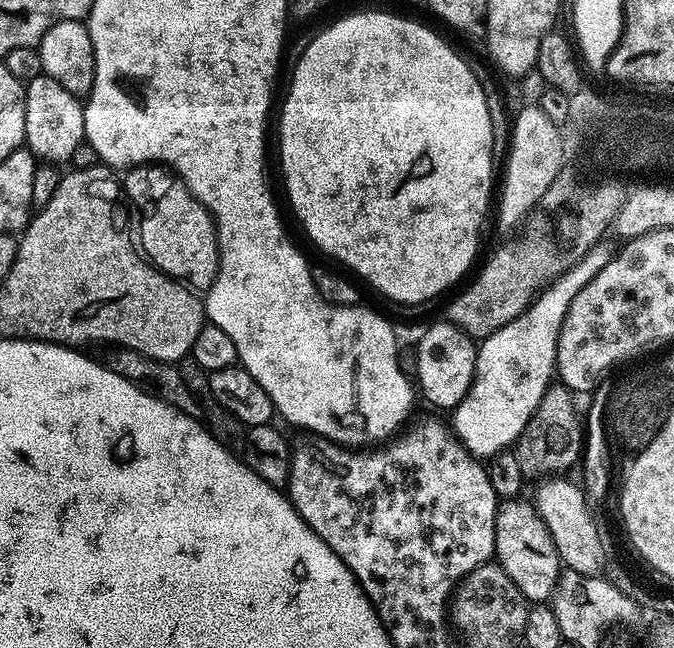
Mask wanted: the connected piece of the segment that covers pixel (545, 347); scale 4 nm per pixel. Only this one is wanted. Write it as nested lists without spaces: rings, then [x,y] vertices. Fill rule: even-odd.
[[[595,243],[580,260],[570,265],[565,271],[561,271],[556,279],[529,303],[521,316],[516,317],[506,326],[502,326],[494,334],[483,337],[482,343],[476,350],[476,373],[470,390],[459,406],[460,421],[454,424],[456,435],[473,456],[490,458],[498,451],[511,449],[520,439],[538,402],[542,402],[544,391],[553,383],[558,334],[566,318],[566,310],[570,310],[570,302],[574,302],[574,294],[578,294],[578,290],[582,290],[582,286],[586,286],[586,282],[590,282],[590,278],[594,278],[594,274],[598,274],[598,270],[602,270],[602,266],[606,266],[606,262],[610,262],[613,258],[614,248],[604,243]]]

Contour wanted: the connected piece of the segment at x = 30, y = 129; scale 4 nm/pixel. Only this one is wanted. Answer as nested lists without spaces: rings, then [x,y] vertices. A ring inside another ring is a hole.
[[[41,74],[27,81],[24,90],[26,102],[26,126],[24,144],[36,155],[37,161],[60,166],[71,161],[80,144],[85,143],[84,104],[81,97],[70,94],[66,86],[54,82],[54,78]]]

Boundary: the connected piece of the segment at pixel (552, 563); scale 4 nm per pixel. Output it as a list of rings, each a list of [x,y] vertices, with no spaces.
[[[508,498],[497,507],[496,510],[496,555],[495,559],[500,565],[500,569],[508,575],[518,586],[518,590],[529,602],[544,602],[552,595],[552,590],[556,585],[556,579],[560,576],[562,565],[560,555],[552,541],[552,535],[540,513],[536,511],[535,503],[524,501],[524,498]]]

